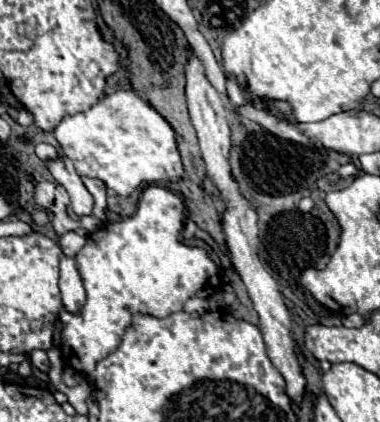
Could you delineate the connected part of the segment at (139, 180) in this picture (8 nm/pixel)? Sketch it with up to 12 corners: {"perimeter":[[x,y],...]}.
{"perimeter":[[135,91],[55,139],[119,197],[185,177],[173,127]]}

